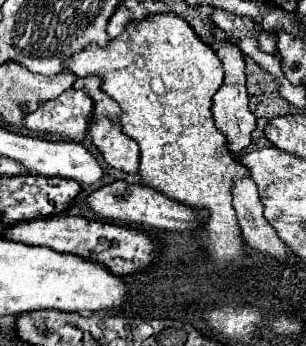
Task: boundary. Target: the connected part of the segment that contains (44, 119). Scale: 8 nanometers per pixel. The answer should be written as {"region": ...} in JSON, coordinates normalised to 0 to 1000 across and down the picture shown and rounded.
{"region":[[[219,257],[186,286],[134,298],[114,327],[95,327],[95,338],[82,338],[82,361],[88,373],[134,379],[141,390],[186,390],[271,413],[291,373],[297,321],[304,286],[278,263]]]}

